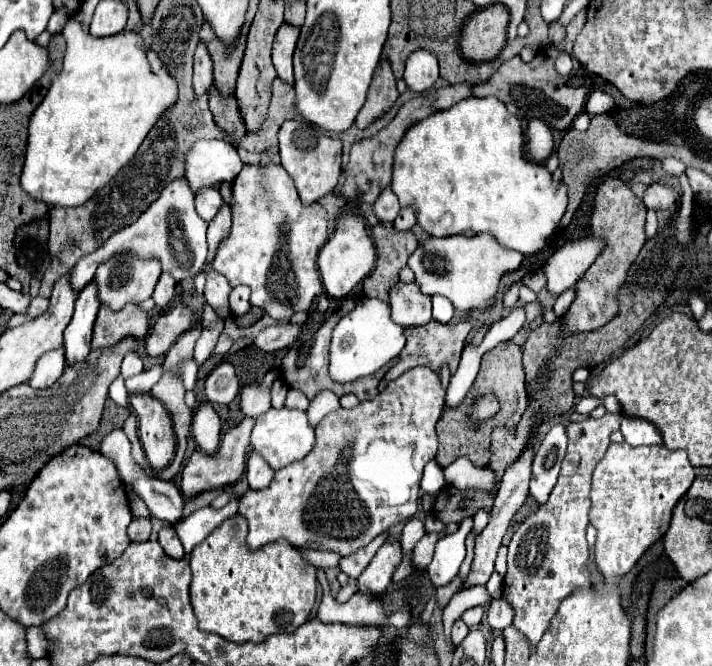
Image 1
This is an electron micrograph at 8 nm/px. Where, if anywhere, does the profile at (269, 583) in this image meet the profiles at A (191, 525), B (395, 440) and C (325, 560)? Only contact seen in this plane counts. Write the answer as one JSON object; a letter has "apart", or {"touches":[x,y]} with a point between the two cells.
{"A":{"touches":[211,531]},"B":{"touches":[264,544]},"C":{"touches":[305,561]}}

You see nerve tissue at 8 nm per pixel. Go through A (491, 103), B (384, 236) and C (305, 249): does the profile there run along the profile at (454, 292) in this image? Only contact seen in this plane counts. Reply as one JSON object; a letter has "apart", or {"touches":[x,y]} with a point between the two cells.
{"A":{"touches":[500,244]},"B":{"touches":[415,249]},"C":"apart"}

